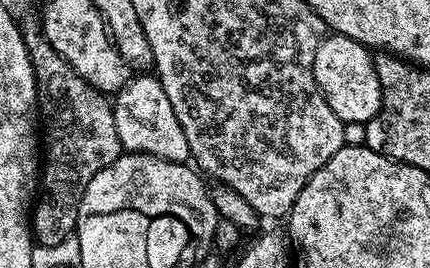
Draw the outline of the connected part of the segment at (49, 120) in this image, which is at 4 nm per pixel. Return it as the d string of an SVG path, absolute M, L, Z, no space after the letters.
M23 20L20 28L38 84L39 120L44 146L44 180L41 197L35 202L32 211L31 232L37 244L56 246L62 239L73 234L77 226L79 199L92 177L122 156L124 150L109 100L93 89L46 42L37 20Z

